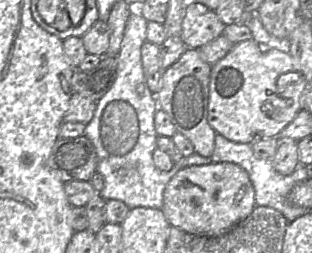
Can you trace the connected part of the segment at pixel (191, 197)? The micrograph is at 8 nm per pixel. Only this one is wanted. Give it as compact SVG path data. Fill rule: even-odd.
M221 162L178 171L165 187L162 211L171 226L193 235L218 237L247 218L255 207L255 191L247 172L236 164Z

